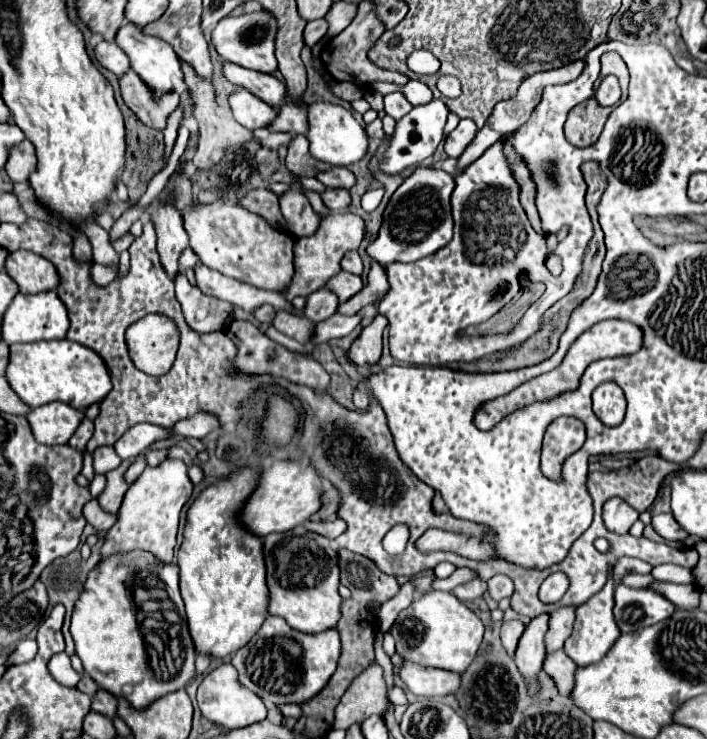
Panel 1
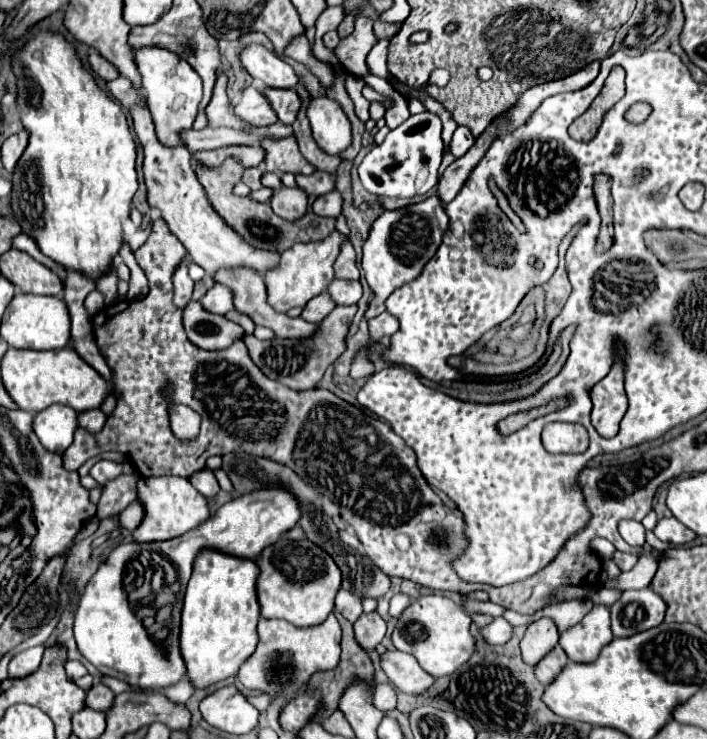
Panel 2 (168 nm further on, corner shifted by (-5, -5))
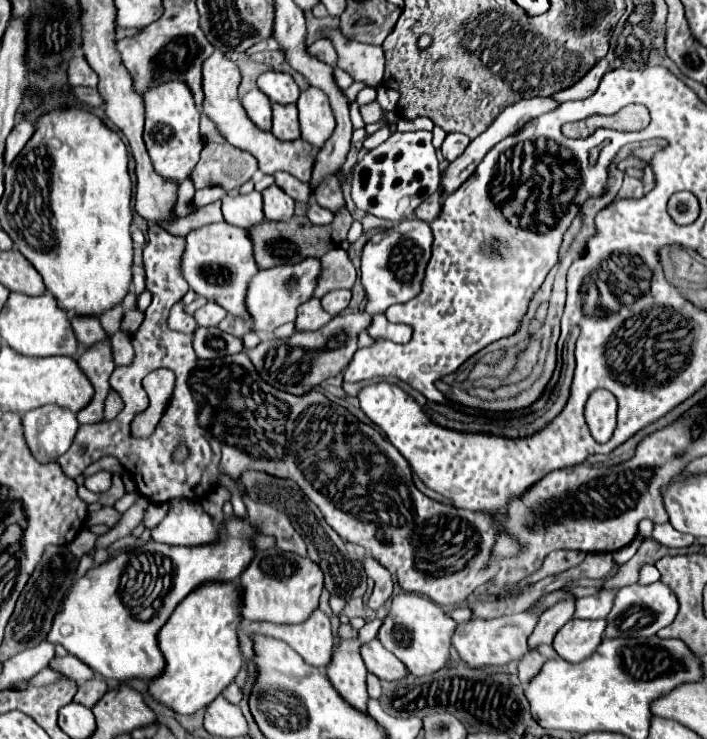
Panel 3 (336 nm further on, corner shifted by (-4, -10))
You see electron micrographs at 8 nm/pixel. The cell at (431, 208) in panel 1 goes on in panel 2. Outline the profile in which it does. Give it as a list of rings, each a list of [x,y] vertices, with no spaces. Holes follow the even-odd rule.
[[[430,195],[420,203],[384,211],[372,225],[370,235],[364,243],[364,257],[362,257],[362,269],[366,273],[366,281],[374,291],[374,299],[368,305],[368,311],[364,315],[376,317],[384,311],[384,299],[394,291],[394,287],[412,281],[420,275],[422,267],[434,257],[438,251],[444,233],[448,231],[448,215],[444,211],[444,205],[438,195]]]

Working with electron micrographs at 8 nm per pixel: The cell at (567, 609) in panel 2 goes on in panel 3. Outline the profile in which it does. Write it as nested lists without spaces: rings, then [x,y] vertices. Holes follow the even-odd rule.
[[[601,588],[593,596],[585,596],[577,600],[577,614],[575,618],[593,620],[593,618],[607,618],[607,614],[613,608],[613,600],[617,596],[619,588]]]

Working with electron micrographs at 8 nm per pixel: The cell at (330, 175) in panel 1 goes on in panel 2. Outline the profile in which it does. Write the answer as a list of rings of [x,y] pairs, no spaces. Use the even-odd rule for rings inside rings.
[[[316,171],[316,173],[308,175],[308,177],[306,175],[296,175],[296,183],[308,195],[316,195],[316,197],[326,195],[326,193],[330,193],[330,191],[336,189],[336,179],[328,171]]]

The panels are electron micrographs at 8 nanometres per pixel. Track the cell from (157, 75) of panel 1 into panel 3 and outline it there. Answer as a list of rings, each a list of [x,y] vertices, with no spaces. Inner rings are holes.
[[[165,82],[143,96],[145,102],[145,132],[143,140],[153,164],[153,170],[157,170],[159,176],[165,180],[181,182],[191,176],[199,152],[203,148],[203,138],[199,134],[199,112],[195,108],[193,96],[189,94],[189,88],[185,82]]]

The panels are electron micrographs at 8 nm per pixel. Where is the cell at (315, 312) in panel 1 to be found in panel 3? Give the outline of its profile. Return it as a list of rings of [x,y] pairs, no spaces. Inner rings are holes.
[[[311,298],[309,302],[301,304],[297,310],[297,320],[295,320],[295,330],[297,332],[313,332],[325,326],[331,320],[331,316],[321,310],[321,302],[317,298]]]

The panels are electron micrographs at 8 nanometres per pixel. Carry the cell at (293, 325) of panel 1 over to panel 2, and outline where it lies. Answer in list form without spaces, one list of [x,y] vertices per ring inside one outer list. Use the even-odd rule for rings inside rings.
[[[334,229],[322,241],[298,243],[298,245],[290,247],[288,251],[284,251],[280,267],[272,269],[270,273],[264,275],[266,289],[268,289],[268,303],[278,313],[288,313],[292,307],[304,307],[312,297],[316,297],[318,293],[324,293],[328,289],[328,285],[334,281],[334,267],[332,265],[340,253],[340,247],[344,241],[348,241],[348,237]]]

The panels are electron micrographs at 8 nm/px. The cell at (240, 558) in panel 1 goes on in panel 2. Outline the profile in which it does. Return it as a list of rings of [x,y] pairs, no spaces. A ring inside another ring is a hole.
[[[202,549],[194,561],[192,577],[186,587],[184,609],[182,609],[182,657],[186,661],[188,679],[200,689],[218,681],[224,681],[238,673],[240,665],[254,653],[258,645],[258,619],[260,619],[260,603],[256,595],[256,581],[260,575],[260,567],[254,559],[234,557],[216,549]]]

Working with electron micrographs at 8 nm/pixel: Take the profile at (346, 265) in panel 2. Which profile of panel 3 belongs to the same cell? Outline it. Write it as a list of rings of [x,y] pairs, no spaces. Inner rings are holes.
[[[329,250],[321,260],[321,274],[317,278],[317,288],[315,288],[315,298],[325,296],[331,290],[337,288],[347,288],[351,290],[355,284],[355,266],[351,264],[349,256],[345,250]]]

